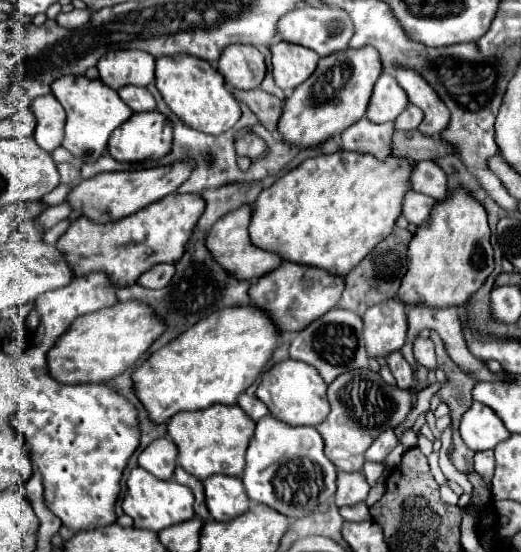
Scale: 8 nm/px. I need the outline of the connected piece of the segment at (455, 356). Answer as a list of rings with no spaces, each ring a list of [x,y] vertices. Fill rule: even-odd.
[[[419,304],[419,306],[407,306],[407,318],[409,318],[409,332],[407,332],[407,340],[403,348],[401,348],[401,353],[409,364],[411,364],[414,375],[416,373],[416,360],[413,355],[414,338],[423,328],[433,328],[433,330],[439,333],[442,342],[445,344],[448,356],[457,366],[461,366],[465,372],[475,374],[479,380],[501,380],[501,378],[505,376],[505,372],[501,372],[501,374],[491,374],[489,368],[487,368],[487,364],[481,362],[481,360],[477,360],[477,358],[469,352],[469,348],[467,348],[467,344],[465,344],[465,338],[463,338],[463,332],[461,332],[459,308],[431,308],[431,306],[423,306],[423,304]]]

